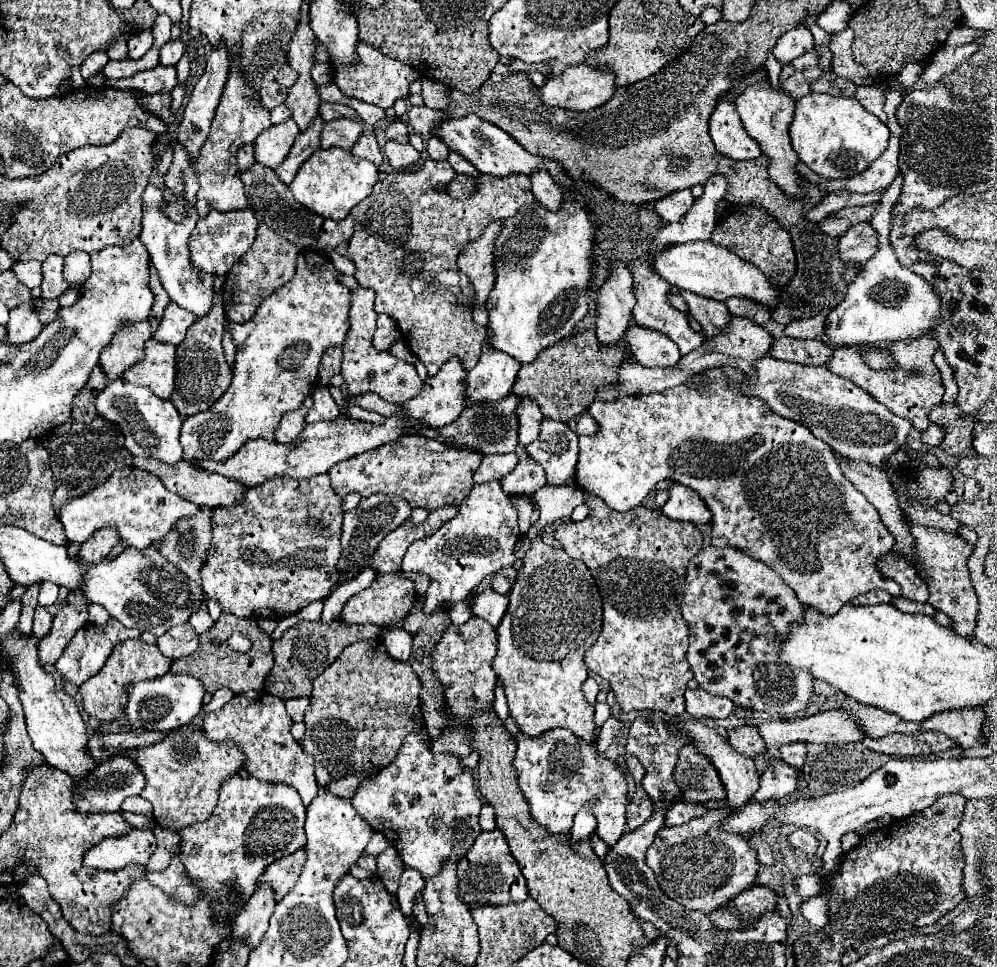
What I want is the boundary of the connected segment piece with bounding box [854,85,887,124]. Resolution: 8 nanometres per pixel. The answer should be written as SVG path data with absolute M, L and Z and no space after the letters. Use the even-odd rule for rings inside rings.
M856 87L856 99L883 123L887 123L887 116L884 113L884 87Z

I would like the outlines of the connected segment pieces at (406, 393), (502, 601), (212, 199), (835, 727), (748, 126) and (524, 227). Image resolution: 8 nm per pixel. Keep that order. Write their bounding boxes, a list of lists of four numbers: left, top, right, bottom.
[[342,287,424,403],[472,589,508,627],[194,61,270,217],[758,709,866,759],[734,83,806,199],[486,197,596,365]]

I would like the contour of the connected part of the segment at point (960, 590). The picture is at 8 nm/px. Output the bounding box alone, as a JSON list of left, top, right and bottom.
[908,523,978,637]

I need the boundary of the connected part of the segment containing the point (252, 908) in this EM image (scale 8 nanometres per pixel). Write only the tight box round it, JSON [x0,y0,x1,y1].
[232,883,276,947]

